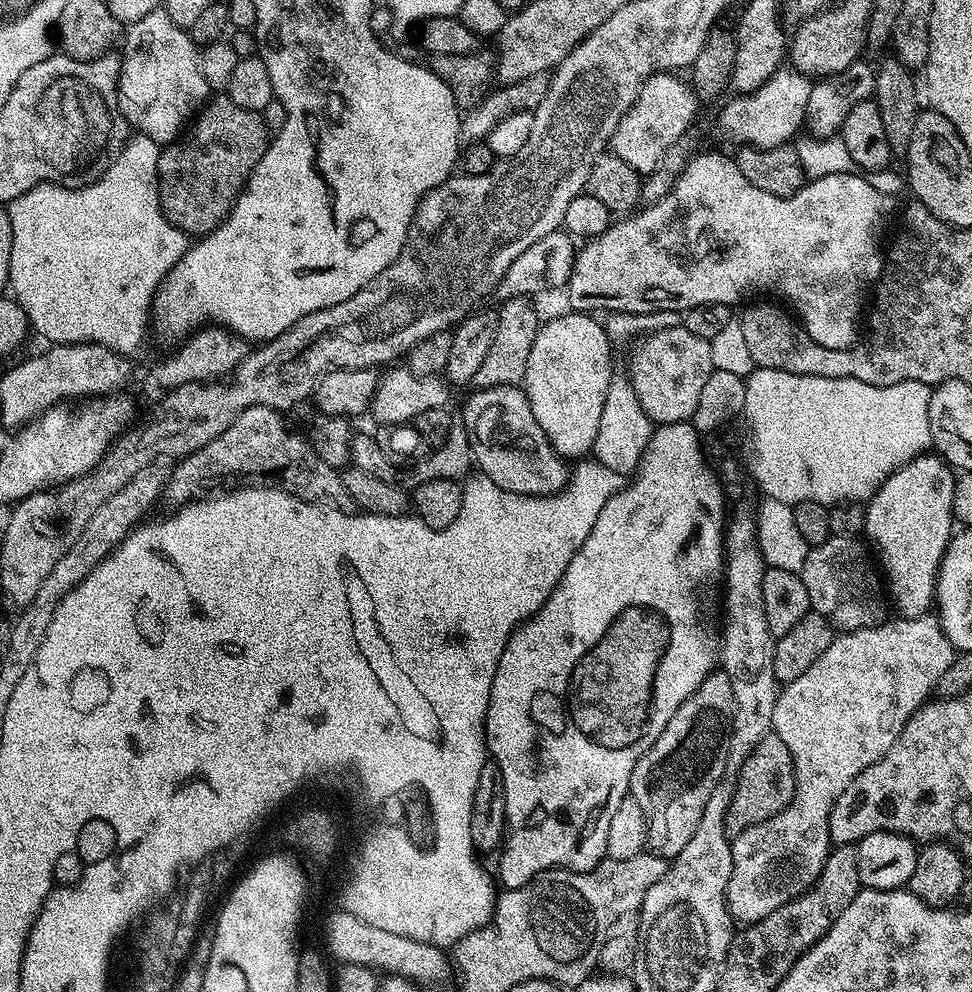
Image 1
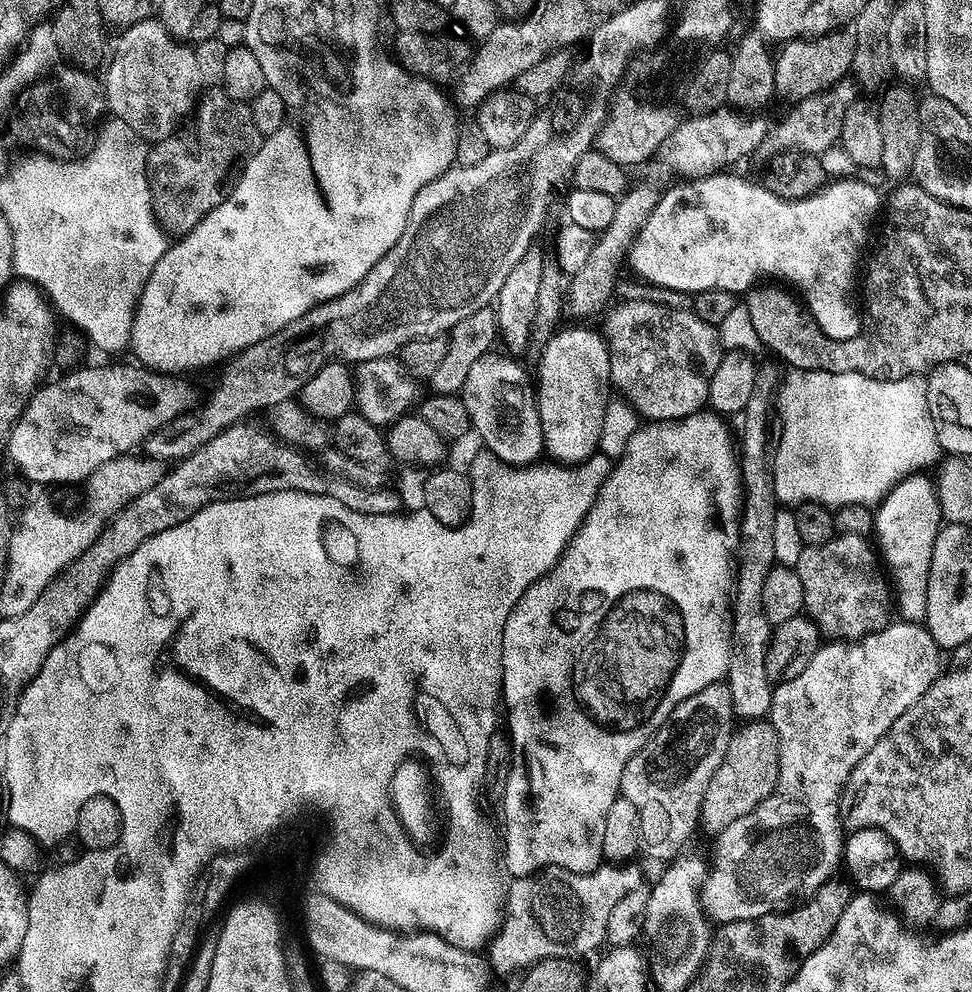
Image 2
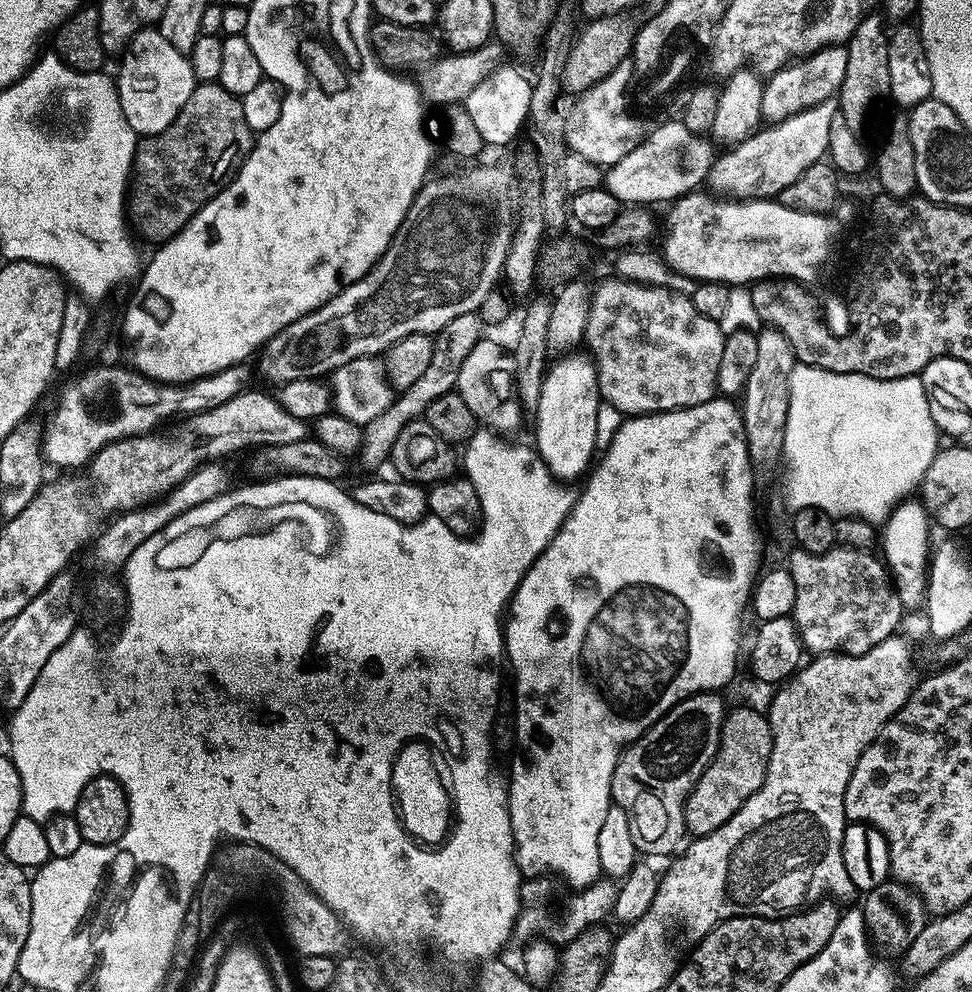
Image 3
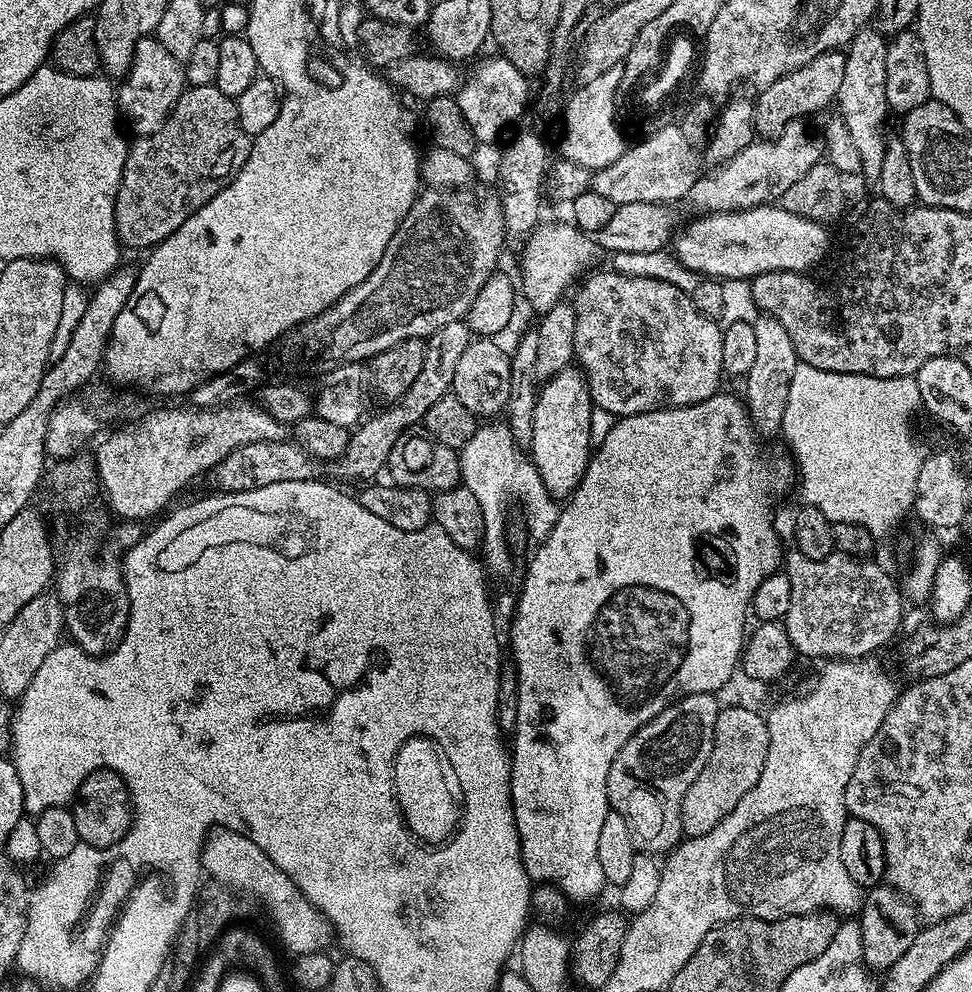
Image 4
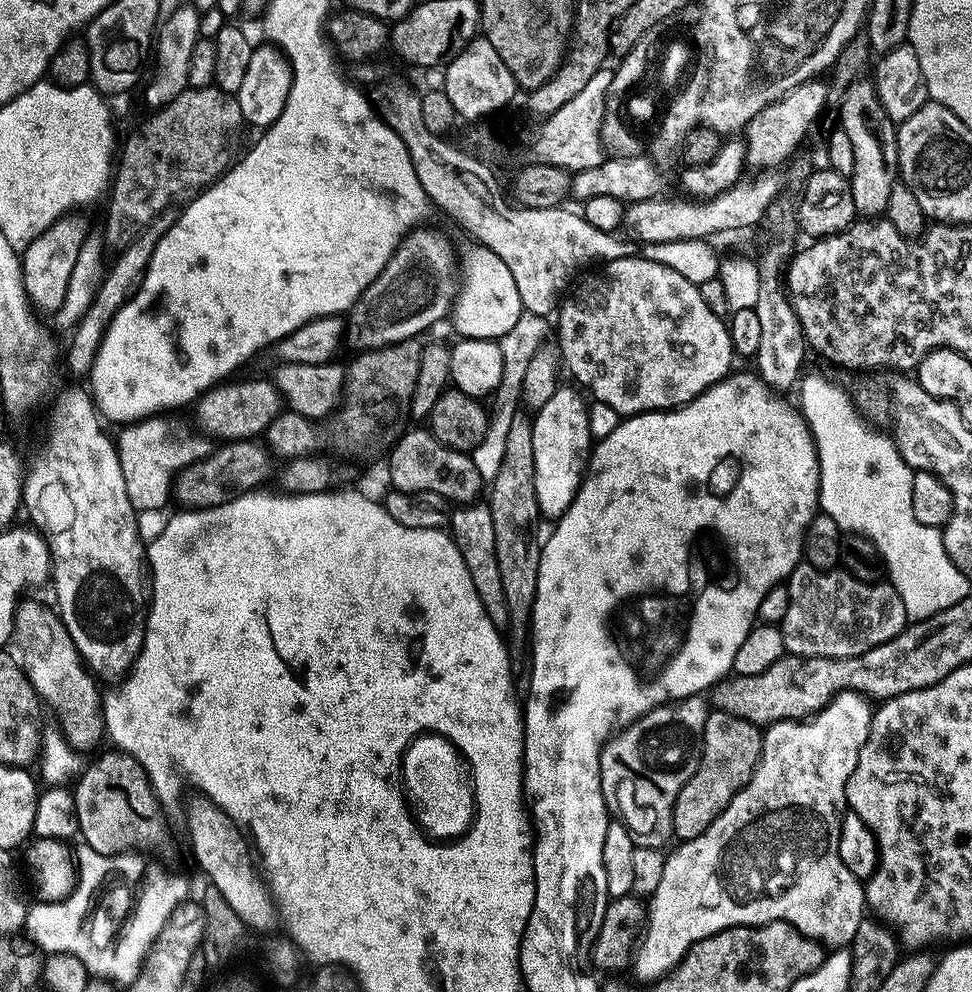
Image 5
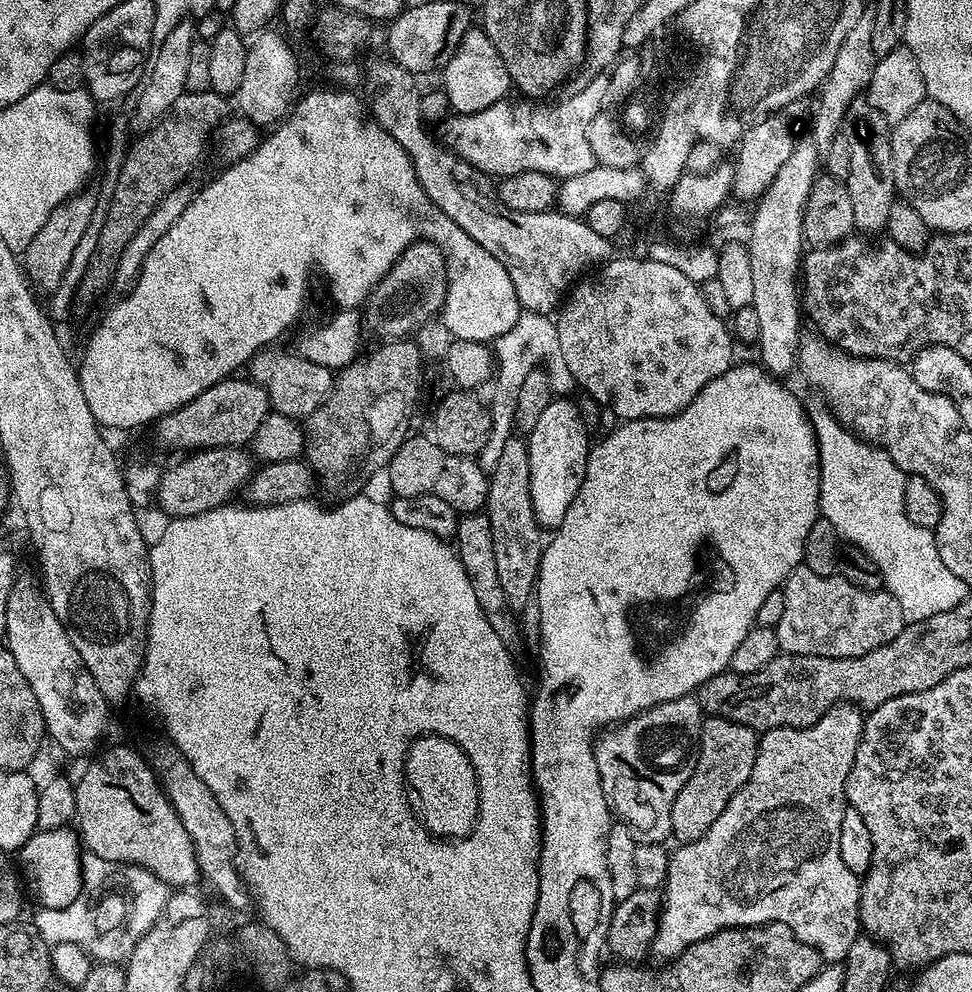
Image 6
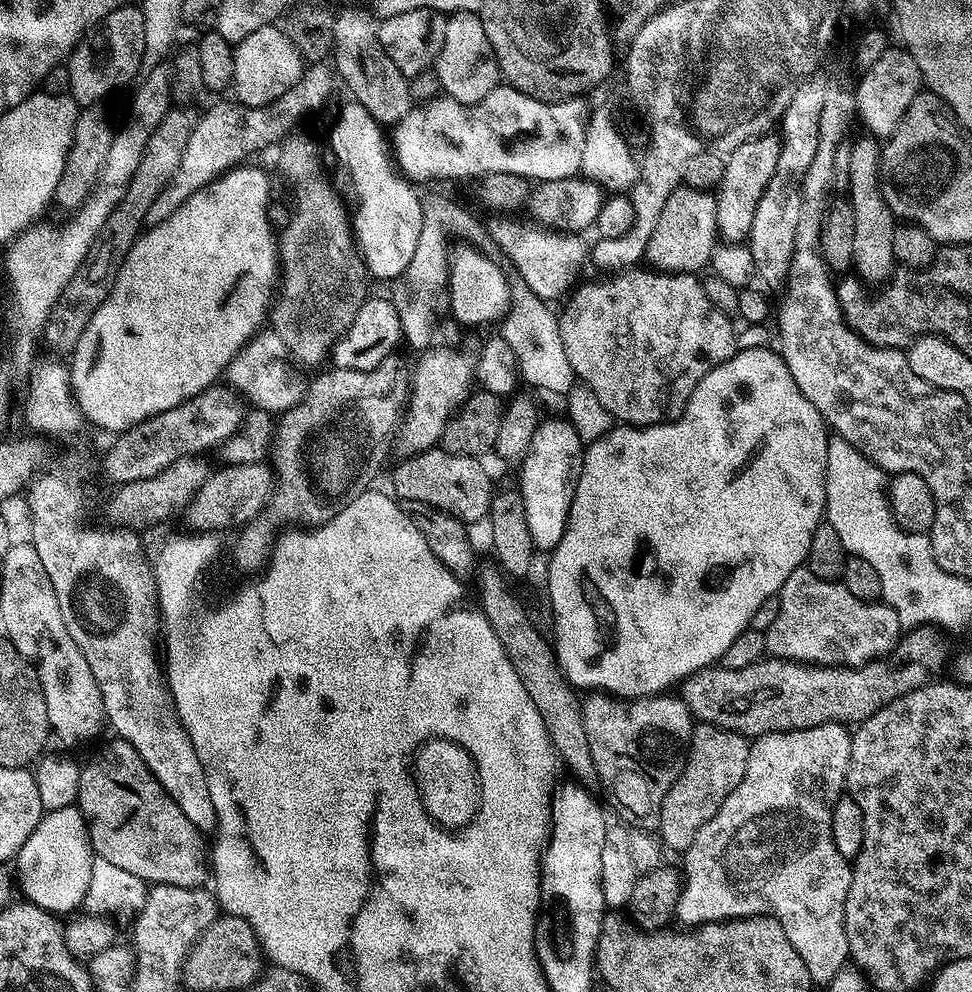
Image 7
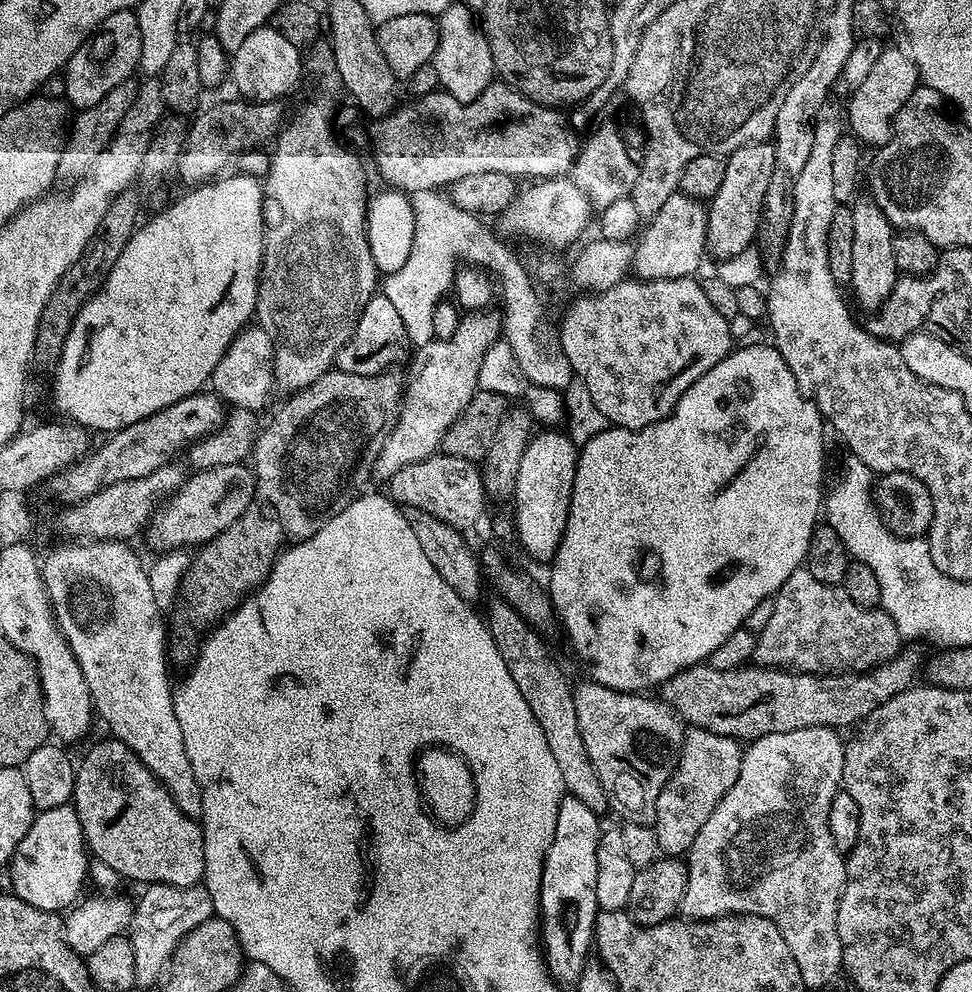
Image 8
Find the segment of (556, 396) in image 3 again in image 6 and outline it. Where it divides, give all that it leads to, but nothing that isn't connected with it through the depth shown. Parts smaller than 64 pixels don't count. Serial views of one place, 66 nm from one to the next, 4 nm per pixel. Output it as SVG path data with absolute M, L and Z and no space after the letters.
M553 398L542 410L538 422L530 425L530 433L526 436L530 466L530 501L541 529L554 530L566 518L566 510L570 510L570 502L574 502L574 494L578 494L582 478L586 474L586 462L590 451L590 435L583 426L580 409L568 398Z

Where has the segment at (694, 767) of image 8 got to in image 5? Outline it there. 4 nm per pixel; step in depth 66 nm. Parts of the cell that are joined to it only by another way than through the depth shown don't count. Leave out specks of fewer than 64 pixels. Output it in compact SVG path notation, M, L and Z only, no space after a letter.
M719 710L709 711L704 731L704 749L698 762L698 770L682 786L678 798L674 802L672 815L672 836L677 841L698 838L730 806L734 794L750 782L754 770L760 761L764 737L761 729L746 718L734 714L726 714Z

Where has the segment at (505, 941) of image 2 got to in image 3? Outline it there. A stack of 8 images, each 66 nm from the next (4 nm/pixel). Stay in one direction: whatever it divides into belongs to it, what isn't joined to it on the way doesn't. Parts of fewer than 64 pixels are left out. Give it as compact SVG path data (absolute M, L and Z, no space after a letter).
M552 874L543 876L533 876L525 879L520 886L520 915L516 918L516 927L514 929L517 937L532 942L535 936L541 936L541 941L551 942L556 946L565 946L572 940L579 938L583 932L587 931L590 926L596 926L601 923L603 916L606 917L611 913L614 902L616 901L616 890L618 884L615 879L601 878L589 884L587 888L577 888L573 890L563 879L557 878Z

